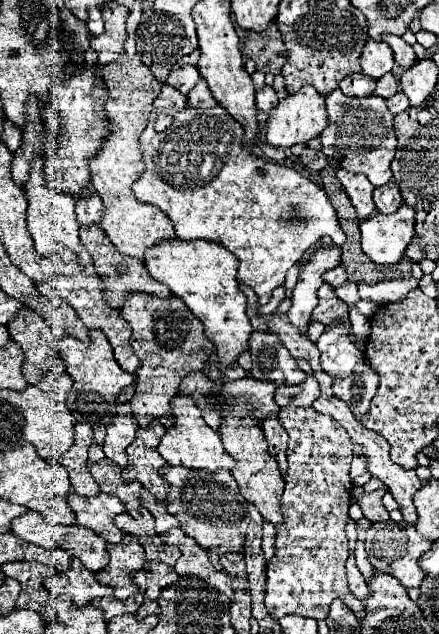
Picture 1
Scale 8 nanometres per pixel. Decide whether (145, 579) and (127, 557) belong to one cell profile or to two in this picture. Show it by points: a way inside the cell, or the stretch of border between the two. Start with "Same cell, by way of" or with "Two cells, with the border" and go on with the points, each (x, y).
Two cells, with the border (138, 593), (138, 588), (137, 585), (133, 582), (132, 575), (133, 572), (137, 572), (137, 570), (142, 570), (144, 568)

